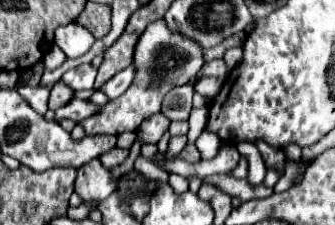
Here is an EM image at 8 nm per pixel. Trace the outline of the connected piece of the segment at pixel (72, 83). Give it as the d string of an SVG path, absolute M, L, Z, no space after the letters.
M79 65L71 71L67 71L61 81L71 89L93 89L97 77L97 69L93 65Z

